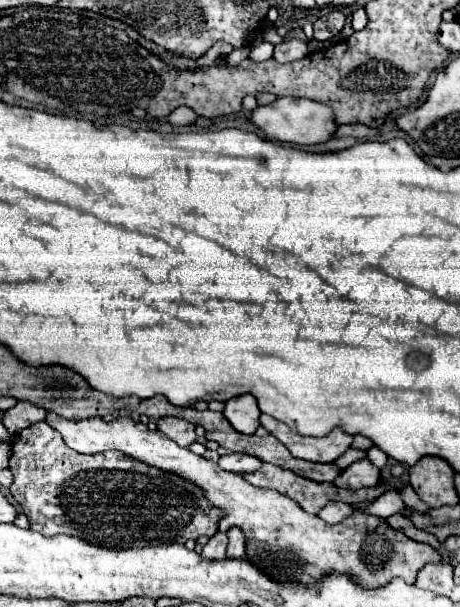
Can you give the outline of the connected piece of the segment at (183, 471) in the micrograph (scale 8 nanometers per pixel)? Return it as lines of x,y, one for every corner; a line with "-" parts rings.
49,412
45,422
57,428
67,446
81,454
119,450
129,458
157,466
199,486
207,502
223,514
218,531
227,532
229,524
239,526
245,534
245,560
275,582
315,586
323,576
337,572
349,574
355,584
373,590
387,586
393,578
403,578
407,584
413,584
425,564
441,562
441,554
435,548
407,538
403,532
393,530
383,518
371,516
363,508
355,508
353,514
345,516
339,524
325,524
317,514
307,514
281,492
253,486
241,474
227,472
217,462
197,456
189,448
179,448
161,430
147,430
145,424
133,422
131,418
117,418
113,422
87,418
73,422

